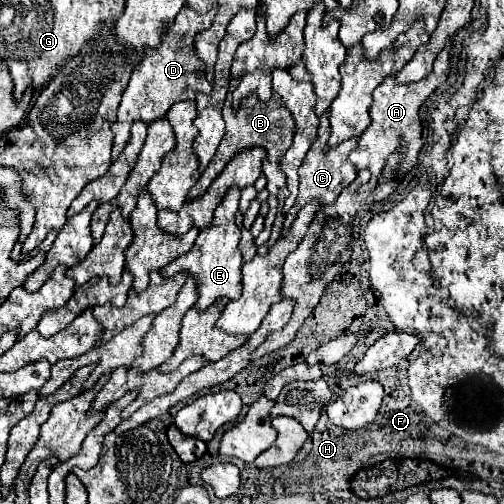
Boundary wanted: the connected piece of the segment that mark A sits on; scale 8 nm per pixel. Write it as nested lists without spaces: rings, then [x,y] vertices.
[[[454,37],[448,41],[448,45],[440,51],[434,69],[428,77],[424,77],[422,81],[416,83],[398,83],[396,75],[388,75],[388,79],[384,79],[384,83],[380,83],[380,87],[376,87],[374,91],[374,101],[370,107],[370,119],[372,123],[368,125],[368,129],[358,137],[358,147],[350,153],[350,161],[356,165],[356,169],[370,169],[372,179],[364,185],[364,189],[374,189],[378,175],[382,173],[386,159],[402,145],[400,141],[404,139],[406,145],[406,157],[402,159],[400,169],[406,173],[410,167],[416,165],[418,161],[418,153],[422,147],[422,119],[420,119],[420,107],[422,103],[448,79],[450,73],[450,51],[452,51],[452,43]]]

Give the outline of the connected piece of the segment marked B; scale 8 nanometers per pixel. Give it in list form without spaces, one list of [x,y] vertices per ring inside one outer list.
[[[230,89],[228,101],[224,103],[222,117],[226,121],[224,139],[222,139],[214,159],[208,163],[208,167],[204,169],[204,173],[200,175],[196,185],[190,189],[188,199],[196,199],[198,195],[202,195],[236,153],[240,153],[246,147],[266,147],[268,155],[264,157],[264,175],[268,179],[268,191],[272,195],[276,195],[280,203],[284,203],[284,199],[288,197],[288,189],[286,189],[286,175],[280,169],[280,159],[292,145],[292,135],[296,133],[296,123],[292,123],[292,113],[288,111],[288,107],[284,107],[284,103],[280,103],[280,99],[276,99],[276,93],[274,93],[272,99],[268,99],[268,103],[260,103],[260,99],[256,99],[256,95],[248,95],[248,99],[244,99],[244,103],[238,109],[234,109],[232,107],[232,89]]]

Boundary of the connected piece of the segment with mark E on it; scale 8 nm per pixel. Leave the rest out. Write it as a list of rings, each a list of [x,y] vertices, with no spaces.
[[[230,187],[228,195],[224,195],[222,203],[214,211],[212,223],[204,231],[200,231],[200,235],[196,237],[192,251],[180,255],[180,259],[174,259],[172,263],[168,263],[162,269],[164,277],[172,277],[184,269],[192,277],[196,277],[196,281],[198,281],[198,303],[196,303],[196,307],[200,311],[208,309],[220,297],[228,297],[228,299],[240,297],[240,291],[242,291],[242,283],[240,283],[240,279],[242,279],[242,273],[240,273],[242,255],[238,249],[240,229],[234,223],[234,213],[238,211],[238,201],[240,201],[240,187]]]

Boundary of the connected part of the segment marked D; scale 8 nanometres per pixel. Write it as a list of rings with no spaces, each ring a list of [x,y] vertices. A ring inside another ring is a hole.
[[[184,7],[184,11],[180,11],[180,15],[176,15],[176,19],[172,21],[172,27],[168,27],[168,35],[164,35],[164,43],[160,43],[160,47],[148,47],[148,51],[144,51],[144,59],[140,61],[140,67],[134,69],[130,83],[118,105],[118,119],[116,123],[112,123],[112,133],[114,133],[112,159],[116,159],[126,147],[130,137],[130,127],[136,119],[150,125],[152,121],[164,117],[174,103],[194,101],[196,93],[212,91],[212,83],[204,75],[204,61],[196,57],[194,37],[196,33],[210,27],[214,15],[216,9],[208,13],[196,13]]]

